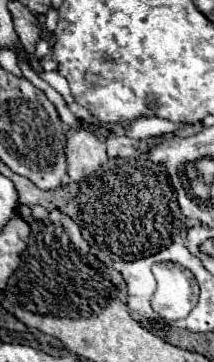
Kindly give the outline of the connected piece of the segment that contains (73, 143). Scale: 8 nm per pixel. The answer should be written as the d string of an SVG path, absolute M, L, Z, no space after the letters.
M76 129L68 133L66 141L66 161L68 161L68 175L74 181L94 173L102 163L108 161L106 145L98 141L94 133L88 129Z

